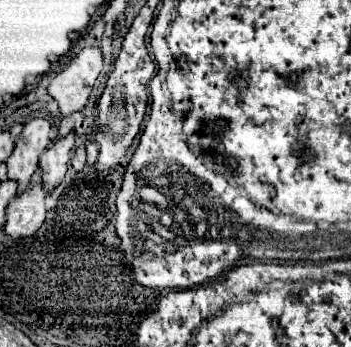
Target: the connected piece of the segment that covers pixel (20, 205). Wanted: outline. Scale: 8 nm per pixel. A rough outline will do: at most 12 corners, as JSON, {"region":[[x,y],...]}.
{"region":[[40,171],[10,201],[4,231],[34,235],[46,217]]}

